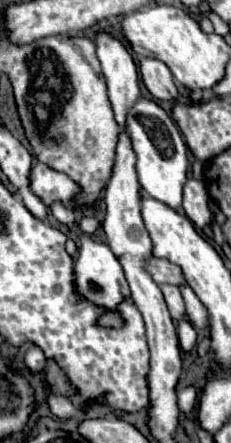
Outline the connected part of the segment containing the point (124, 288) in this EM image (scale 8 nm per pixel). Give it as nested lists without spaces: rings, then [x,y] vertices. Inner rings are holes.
[[[83,237],[81,249],[79,249],[79,259],[75,261],[75,285],[77,285],[77,291],[81,295],[85,295],[89,301],[103,305],[105,309],[111,311],[99,319],[99,325],[121,327],[121,317],[113,311],[119,305],[119,301],[129,297],[129,285],[125,281],[125,275],[123,275],[123,269],[119,265],[117,257],[111,253],[111,249],[105,243],[93,241],[91,237]]]

